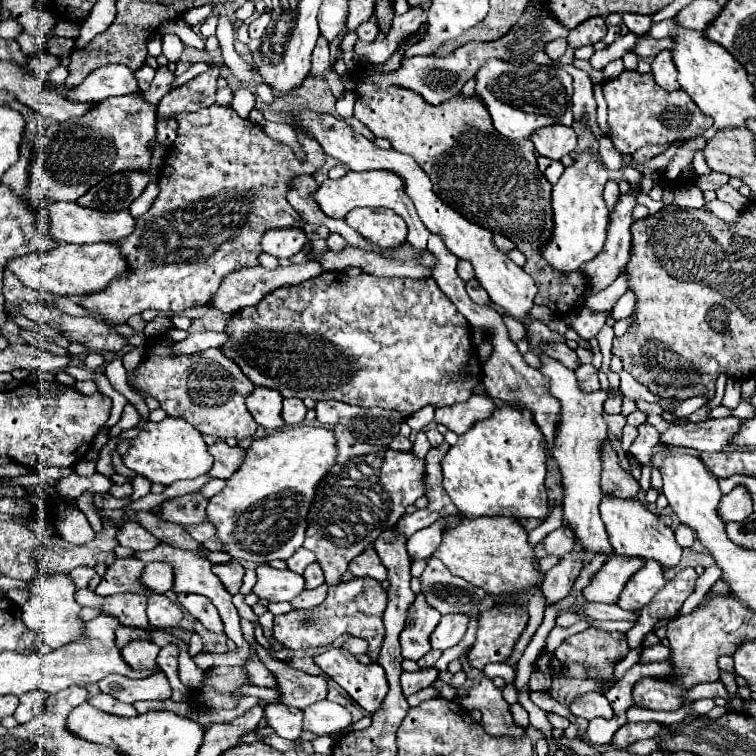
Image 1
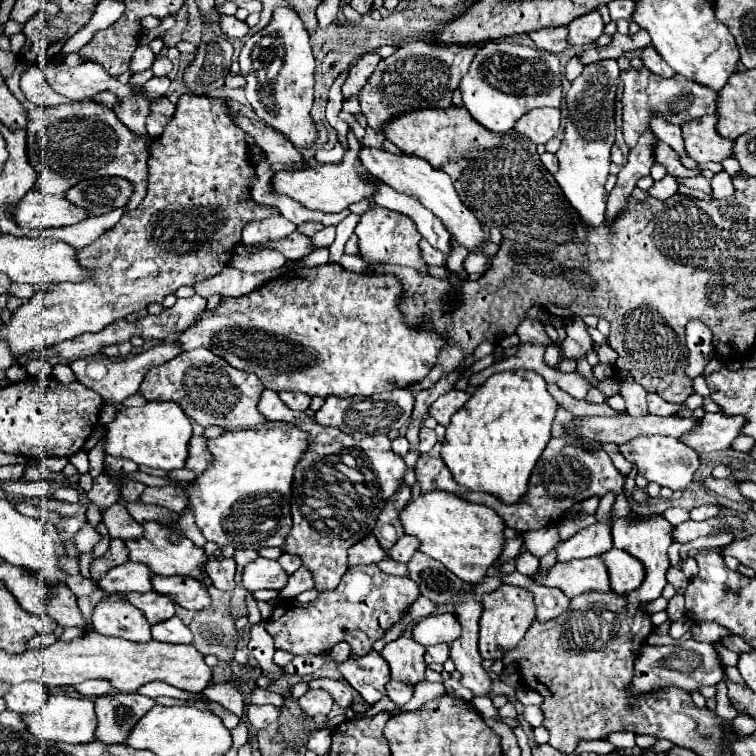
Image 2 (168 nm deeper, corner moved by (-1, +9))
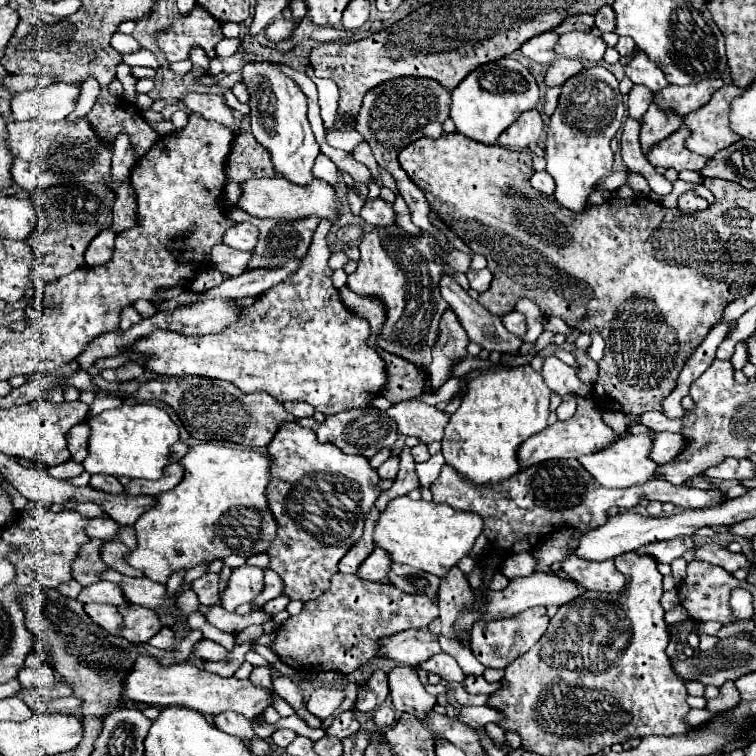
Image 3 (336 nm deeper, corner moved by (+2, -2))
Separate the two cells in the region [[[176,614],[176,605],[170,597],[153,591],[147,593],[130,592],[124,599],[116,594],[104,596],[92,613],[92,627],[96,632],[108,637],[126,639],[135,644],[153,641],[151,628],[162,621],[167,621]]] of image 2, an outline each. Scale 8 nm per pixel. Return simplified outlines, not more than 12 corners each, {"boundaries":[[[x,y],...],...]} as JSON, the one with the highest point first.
{"boundaries":[[[154,590],[127,593],[152,625],[176,614],[174,601]],[[116,594],[104,596],[92,627],[135,644],[153,641],[146,616]]]}

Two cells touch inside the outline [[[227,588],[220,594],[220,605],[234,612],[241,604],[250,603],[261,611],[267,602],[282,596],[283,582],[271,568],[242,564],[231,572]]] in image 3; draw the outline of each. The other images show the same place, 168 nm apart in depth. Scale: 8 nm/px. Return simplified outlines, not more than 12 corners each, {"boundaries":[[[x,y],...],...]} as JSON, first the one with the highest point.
{"boundaries":[[[262,568],[231,572],[220,605],[234,612],[263,589]],[[263,569],[263,589],[251,602],[261,611],[282,596],[283,582],[276,572]]]}

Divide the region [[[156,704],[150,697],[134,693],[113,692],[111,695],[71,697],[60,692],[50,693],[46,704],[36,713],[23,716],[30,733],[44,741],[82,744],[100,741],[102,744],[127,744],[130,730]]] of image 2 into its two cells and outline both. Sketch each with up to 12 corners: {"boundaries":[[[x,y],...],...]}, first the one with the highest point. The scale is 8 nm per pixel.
{"boundaries":[[[113,692],[93,696],[95,740],[127,744],[130,730],[156,704]],[[50,693],[23,716],[44,741],[95,741],[92,697]]]}

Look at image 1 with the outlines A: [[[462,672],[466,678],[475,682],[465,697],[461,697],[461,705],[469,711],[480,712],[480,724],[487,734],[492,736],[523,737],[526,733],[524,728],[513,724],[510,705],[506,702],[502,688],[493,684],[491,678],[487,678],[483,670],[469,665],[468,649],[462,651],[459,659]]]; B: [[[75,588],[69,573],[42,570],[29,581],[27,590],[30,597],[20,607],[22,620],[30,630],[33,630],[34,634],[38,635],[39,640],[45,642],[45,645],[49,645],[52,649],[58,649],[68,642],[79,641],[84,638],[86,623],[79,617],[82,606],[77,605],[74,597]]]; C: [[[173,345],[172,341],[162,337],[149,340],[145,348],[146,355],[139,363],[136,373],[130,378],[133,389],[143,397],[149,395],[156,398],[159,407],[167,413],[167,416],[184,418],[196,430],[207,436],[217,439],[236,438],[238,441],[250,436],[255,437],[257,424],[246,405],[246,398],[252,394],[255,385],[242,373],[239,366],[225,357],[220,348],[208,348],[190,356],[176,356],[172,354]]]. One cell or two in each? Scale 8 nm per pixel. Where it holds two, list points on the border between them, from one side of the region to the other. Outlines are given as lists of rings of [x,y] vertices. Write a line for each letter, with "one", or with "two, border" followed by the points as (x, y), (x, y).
A: one
B: one
C: one

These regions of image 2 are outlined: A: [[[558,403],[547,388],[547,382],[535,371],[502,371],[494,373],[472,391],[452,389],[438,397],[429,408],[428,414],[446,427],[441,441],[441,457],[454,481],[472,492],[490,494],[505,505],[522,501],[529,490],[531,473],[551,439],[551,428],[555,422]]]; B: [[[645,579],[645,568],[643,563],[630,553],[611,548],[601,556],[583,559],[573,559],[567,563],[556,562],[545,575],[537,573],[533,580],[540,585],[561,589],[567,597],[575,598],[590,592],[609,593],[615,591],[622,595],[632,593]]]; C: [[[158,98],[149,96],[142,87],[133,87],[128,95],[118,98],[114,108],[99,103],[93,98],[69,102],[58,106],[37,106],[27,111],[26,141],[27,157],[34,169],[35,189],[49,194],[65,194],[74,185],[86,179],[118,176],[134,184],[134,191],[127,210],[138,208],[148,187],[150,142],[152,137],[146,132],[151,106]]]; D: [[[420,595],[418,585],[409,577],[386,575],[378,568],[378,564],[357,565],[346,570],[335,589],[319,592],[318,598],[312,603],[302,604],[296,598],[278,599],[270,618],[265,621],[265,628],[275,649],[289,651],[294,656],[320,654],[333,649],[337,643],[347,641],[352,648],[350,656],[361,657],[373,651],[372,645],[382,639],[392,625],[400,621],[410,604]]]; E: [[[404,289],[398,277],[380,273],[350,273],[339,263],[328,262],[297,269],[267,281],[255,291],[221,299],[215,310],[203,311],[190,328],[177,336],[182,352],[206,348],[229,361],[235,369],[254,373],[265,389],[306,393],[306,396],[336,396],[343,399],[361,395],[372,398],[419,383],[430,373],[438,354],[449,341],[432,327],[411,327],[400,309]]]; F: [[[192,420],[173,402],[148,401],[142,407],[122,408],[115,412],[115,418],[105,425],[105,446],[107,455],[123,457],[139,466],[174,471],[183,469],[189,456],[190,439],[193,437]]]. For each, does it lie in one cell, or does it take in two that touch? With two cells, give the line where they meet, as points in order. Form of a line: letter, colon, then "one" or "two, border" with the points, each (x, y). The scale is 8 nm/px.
A: two, border (472, 391), (466, 402), (450, 418), (446, 427)
B: two, border (602, 556), (609, 575), (610, 587), (613, 590)
C: two, border (113, 108), (114, 113), (131, 131), (146, 134)
D: one
E: one
F: one

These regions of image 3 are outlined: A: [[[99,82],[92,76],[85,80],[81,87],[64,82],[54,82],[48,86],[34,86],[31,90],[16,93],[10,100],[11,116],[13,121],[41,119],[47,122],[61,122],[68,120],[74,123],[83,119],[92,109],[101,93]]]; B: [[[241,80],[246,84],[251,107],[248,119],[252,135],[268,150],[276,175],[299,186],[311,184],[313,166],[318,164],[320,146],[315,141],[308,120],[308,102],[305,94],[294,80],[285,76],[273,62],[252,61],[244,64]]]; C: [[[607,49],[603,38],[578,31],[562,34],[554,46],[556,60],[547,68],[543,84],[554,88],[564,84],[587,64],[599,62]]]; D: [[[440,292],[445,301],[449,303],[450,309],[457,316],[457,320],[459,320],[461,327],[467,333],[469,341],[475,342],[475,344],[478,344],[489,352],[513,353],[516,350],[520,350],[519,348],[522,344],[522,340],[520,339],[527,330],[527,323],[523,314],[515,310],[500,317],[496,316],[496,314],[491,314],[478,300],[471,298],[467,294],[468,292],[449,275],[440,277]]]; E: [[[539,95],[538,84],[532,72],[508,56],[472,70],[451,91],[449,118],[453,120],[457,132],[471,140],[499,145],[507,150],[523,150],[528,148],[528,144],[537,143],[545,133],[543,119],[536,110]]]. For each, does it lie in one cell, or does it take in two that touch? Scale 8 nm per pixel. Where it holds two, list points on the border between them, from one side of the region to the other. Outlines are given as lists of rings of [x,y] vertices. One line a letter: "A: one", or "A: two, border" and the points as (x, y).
A: two, border (80, 87), (74, 108), (65, 118)
B: one
C: two, border (556, 57), (577, 58), (582, 62)
D: two, border (500, 317), (500, 321), (519, 339)
E: two, border (535, 109), (532, 108), (524, 111), (497, 137), (496, 144)

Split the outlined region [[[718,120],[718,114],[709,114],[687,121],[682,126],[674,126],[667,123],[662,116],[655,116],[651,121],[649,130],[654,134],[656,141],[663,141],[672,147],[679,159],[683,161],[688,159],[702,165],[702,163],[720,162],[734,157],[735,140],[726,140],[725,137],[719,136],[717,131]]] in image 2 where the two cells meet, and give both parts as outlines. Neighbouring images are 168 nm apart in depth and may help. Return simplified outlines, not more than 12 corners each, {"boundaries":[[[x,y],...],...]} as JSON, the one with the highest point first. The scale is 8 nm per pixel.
{"boundaries":[[[718,114],[681,126],[688,160],[734,157],[735,140],[719,136]],[[655,116],[649,130],[686,161],[681,126]]]}

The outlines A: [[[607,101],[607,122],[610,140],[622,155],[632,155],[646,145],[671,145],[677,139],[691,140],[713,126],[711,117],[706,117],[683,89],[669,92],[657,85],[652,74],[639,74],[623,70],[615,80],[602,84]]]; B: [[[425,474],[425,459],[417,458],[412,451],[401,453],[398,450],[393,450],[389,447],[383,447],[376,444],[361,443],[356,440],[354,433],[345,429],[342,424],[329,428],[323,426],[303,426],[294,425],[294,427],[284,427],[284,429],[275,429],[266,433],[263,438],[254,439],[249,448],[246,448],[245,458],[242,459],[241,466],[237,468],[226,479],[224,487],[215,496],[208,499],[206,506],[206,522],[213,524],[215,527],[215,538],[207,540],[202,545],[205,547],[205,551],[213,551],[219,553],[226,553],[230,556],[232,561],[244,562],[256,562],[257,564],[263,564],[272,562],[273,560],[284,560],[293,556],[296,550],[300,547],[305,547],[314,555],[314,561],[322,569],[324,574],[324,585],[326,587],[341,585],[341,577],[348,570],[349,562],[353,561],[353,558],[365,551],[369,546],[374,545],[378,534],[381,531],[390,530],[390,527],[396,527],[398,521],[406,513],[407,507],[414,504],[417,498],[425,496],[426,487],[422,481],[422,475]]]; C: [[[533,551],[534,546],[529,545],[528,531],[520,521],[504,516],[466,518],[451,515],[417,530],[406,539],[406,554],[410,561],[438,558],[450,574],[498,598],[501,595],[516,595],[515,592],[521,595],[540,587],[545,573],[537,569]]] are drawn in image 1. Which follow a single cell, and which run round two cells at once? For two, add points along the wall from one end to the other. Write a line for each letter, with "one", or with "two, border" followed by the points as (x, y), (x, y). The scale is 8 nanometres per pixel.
A: one
B: two, border (332, 428), (336, 448), (335, 463), (316, 484), (308, 507), (302, 546)
C: two, border (460, 515), (456, 524), (450, 524), (443, 530), (441, 539), (432, 556)

